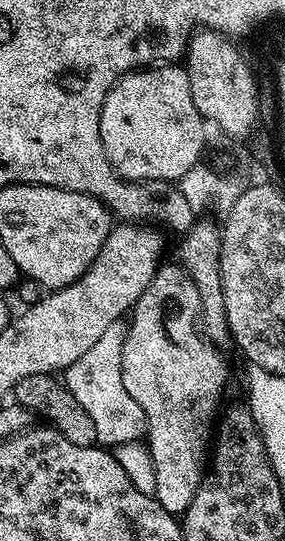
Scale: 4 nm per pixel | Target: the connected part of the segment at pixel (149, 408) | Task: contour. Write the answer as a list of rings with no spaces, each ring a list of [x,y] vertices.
[[[183,270],[178,271],[177,280],[164,274],[154,276],[147,290],[143,290],[143,294],[133,305],[132,316],[133,320],[128,321],[128,332],[123,344],[123,384],[146,415],[147,447],[154,462],[155,498],[163,506],[163,510],[184,514],[187,506],[191,506],[191,498],[195,498],[195,490],[199,490],[201,478],[207,471],[211,437],[219,416],[217,403],[225,392],[225,379],[229,376],[229,368],[221,357],[222,349],[210,342],[199,327],[199,289],[195,286],[191,274]]]

